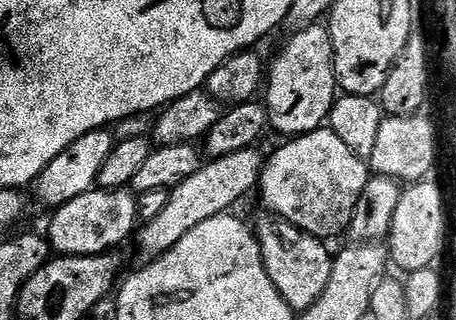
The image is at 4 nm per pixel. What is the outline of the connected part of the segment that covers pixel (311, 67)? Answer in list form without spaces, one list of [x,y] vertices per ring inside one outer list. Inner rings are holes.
[[[327,26],[307,27],[301,31],[293,31],[287,37],[288,44],[277,53],[276,60],[270,63],[270,70],[266,75],[266,106],[271,130],[276,130],[283,137],[295,137],[321,130],[327,124],[328,114],[332,112],[332,106],[338,98],[338,84],[334,69],[334,49]]]

